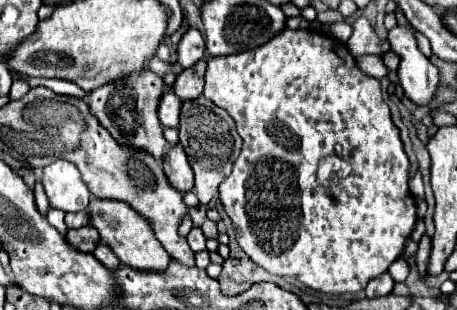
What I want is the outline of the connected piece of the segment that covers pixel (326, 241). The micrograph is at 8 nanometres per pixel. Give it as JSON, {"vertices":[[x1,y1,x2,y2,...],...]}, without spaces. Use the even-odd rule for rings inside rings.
{"vertices":[[285,28,281,34,277,34,275,38,271,38,267,44,263,44,259,48,253,48,253,50,247,50,241,54,209,58,203,94,215,106,221,106,231,114,231,118,237,124,237,132,243,138,243,148,241,148,239,158,233,164,233,172,219,186,219,198,225,206,225,212,233,220,239,246,245,250,245,254,255,264,259,264,261,268,265,268,273,276,295,278,301,284,309,286,311,290,329,292,329,294,355,294,359,290,365,290,365,286,371,278,387,272,391,262,395,262,403,254,405,242,407,242,407,238,409,238,409,234,417,222,415,200,413,200,413,194,409,192,409,184,407,184,409,182,409,160,403,152,399,130,391,122,389,106,381,98,379,80,375,80,375,78,371,78,359,70,355,58,349,54,349,50,343,42,333,40,333,38,329,38,321,32,315,32,315,30,289,30,289,28],[331,154,337,154,339,158,347,160,353,166,353,172,347,178,339,180,335,184,335,188,321,188,319,182,315,180,317,162,323,156,331,156]]}

